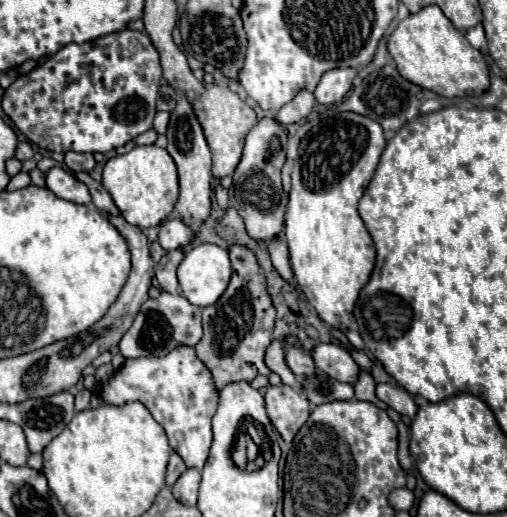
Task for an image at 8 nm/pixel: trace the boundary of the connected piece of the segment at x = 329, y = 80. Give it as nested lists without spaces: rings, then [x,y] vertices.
[[[346,67],[346,69],[332,69],[326,71],[314,91],[314,97],[322,105],[338,103],[352,87],[352,81],[356,77],[356,69]]]

